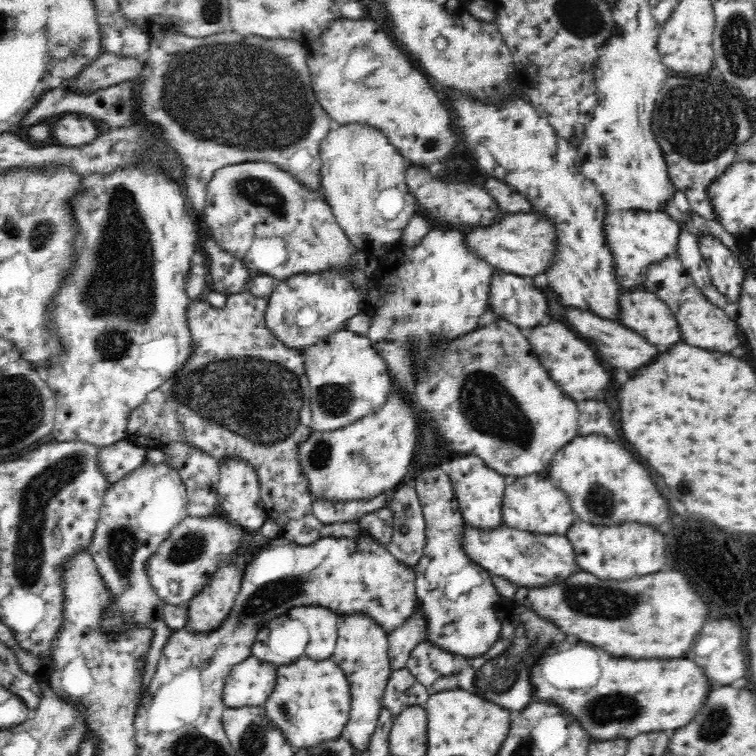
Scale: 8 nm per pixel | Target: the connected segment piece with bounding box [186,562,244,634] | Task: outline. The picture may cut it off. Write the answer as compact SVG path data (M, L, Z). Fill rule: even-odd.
M226 562L214 575L206 590L186 604L186 629L191 634L210 634L218 630L234 608L243 578L235 562Z

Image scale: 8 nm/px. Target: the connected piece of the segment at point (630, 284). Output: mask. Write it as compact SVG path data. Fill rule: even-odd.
M633 210L606 211L604 222L606 222L608 247L616 261L618 283L626 290L646 291L644 284L646 284L646 272L650 266L676 255L678 238L680 238L680 222L674 221L666 211L643 214Z

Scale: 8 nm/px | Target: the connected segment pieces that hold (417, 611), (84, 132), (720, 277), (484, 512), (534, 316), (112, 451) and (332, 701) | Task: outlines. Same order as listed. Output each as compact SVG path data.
M416 596L414 611L411 612L411 615L406 620L403 620L403 623L398 628L388 634L389 661L392 668L401 669L406 667L411 652L418 644L426 641L426 638L428 638L428 619L426 619L426 613L422 611L421 600L417 600Z
M62 113L52 126L51 138L56 138L60 145L81 147L88 144L98 134L96 122L88 120L79 113Z
M700 234L697 237L697 247L702 255L703 260L708 266L708 272L712 281L712 284L716 286L716 289L726 296L732 303L733 309L736 308L738 298L740 298L740 286L743 277L743 268L740 264L740 260L734 255L734 252L722 244L722 240L718 236L712 236L712 234Z
M474 455L452 456L440 465L452 481L454 493L459 502L459 511L467 526L475 530L494 530L504 525L502 504L506 482L503 474L486 466L480 457Z
M500 271L493 275L490 286L489 304L500 318L519 328L538 326L544 318L548 318L548 292L536 287L531 276Z
M126 440L98 448L95 464L105 476L108 486L122 480L124 476L142 466L147 449L136 446Z
M300 658L290 666L276 665L276 669L278 678L274 692L263 705L267 720L284 733L296 750L341 738L349 720L352 699L346 673L340 666L331 658L319 661Z

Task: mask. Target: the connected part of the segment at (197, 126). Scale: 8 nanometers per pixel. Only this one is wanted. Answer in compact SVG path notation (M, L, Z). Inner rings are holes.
M234 27L217 32L205 37L191 37L186 33L176 31L162 30L162 34L154 34L152 42L149 44L149 50L146 55L146 72L140 78L141 92L138 97L140 105L138 106L138 118L144 120L158 128L162 128L162 135L166 137L166 143L178 152L178 158L182 164L184 173L183 182L186 183L186 195L190 196L190 203L194 208L204 212L207 184L212 180L215 171L226 168L226 166L236 166L236 164L246 164L246 162L264 162L275 164L279 170L283 170L294 177L307 190L317 192L322 198L326 193L322 188L322 163L319 158L318 144L323 136L330 130L333 120L330 118L328 111L320 105L316 99L310 70L308 70L308 46L296 40L269 39L258 35L244 35L244 33L234 31Z

